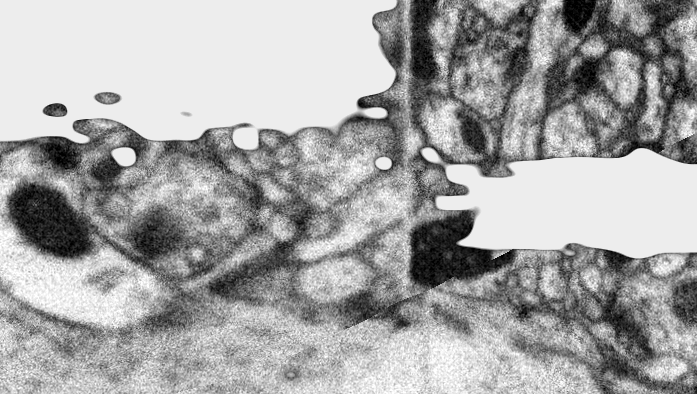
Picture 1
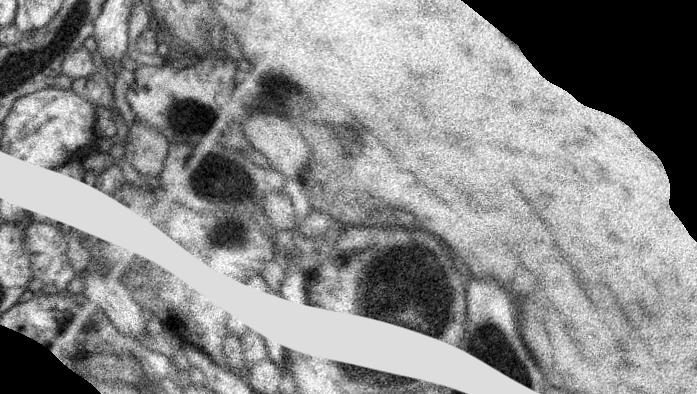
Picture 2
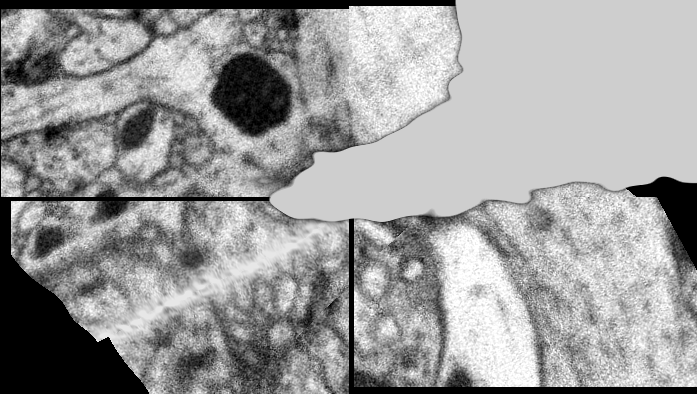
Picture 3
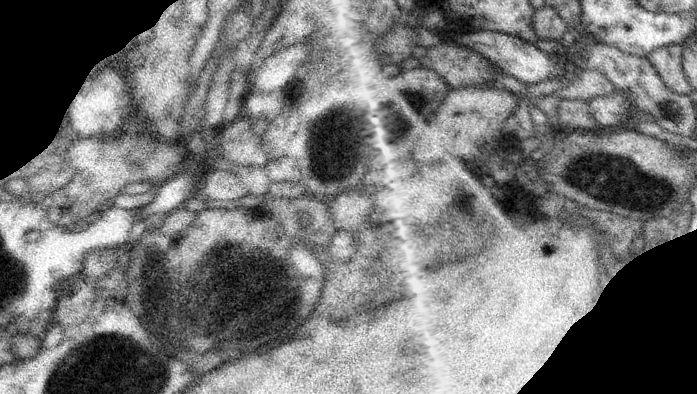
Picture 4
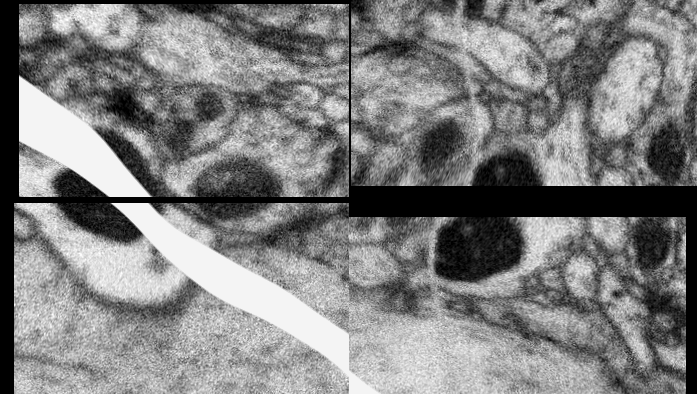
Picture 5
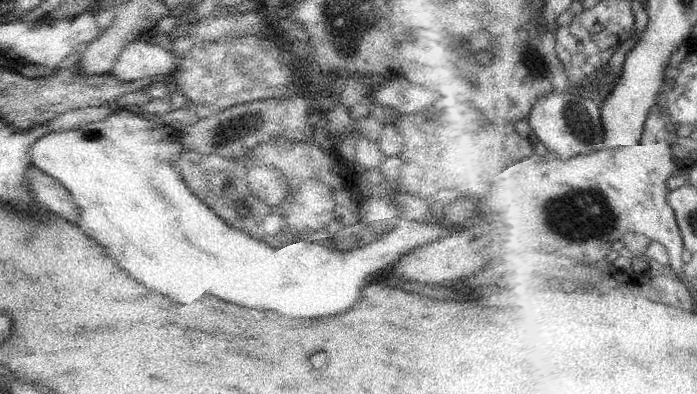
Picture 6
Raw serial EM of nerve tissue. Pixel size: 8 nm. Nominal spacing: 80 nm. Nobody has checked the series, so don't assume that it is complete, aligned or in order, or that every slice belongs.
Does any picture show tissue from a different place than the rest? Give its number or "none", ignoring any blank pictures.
none

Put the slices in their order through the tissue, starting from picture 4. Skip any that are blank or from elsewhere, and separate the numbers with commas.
4, 2, 5, 1, 3, 6

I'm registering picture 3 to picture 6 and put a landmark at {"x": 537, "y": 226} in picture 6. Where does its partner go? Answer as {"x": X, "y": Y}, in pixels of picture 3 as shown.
{"x": 280, "y": 123}

